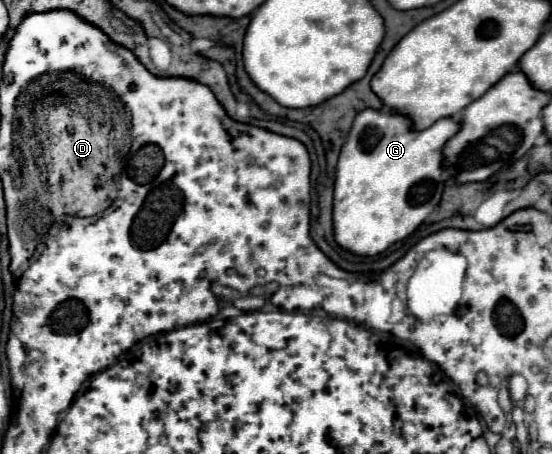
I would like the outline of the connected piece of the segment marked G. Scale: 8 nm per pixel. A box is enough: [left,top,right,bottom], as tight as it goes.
[333,109,459,257]

